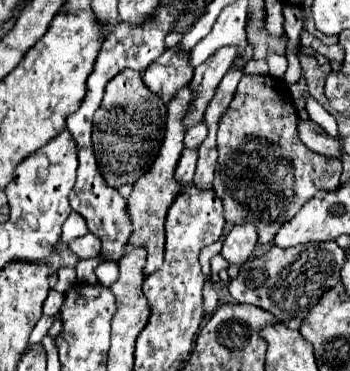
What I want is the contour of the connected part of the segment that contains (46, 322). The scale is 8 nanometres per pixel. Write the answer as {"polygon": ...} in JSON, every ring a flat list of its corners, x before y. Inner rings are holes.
{"polygon":[[42,315,30,334,29,344,27,345,27,348,33,344,41,342,57,318,59,318,59,315,52,317,46,317,46,315]]}

